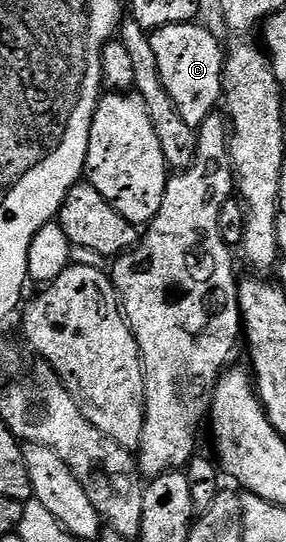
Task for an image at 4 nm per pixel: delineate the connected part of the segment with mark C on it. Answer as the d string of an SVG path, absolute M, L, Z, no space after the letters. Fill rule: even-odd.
M199 23L189 25L174 25L158 29L150 34L153 55L157 55L157 67L161 71L161 79L177 107L181 111L181 119L192 127L198 127L205 123L205 119L216 112L215 104L220 104L223 92L223 62L225 60L224 46L219 46L219 41L207 29L202 29Z

